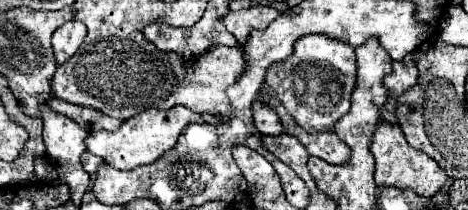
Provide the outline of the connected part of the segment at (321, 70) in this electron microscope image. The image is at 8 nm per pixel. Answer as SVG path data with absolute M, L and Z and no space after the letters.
M306 35L294 43L294 51L286 61L268 67L260 95L274 95L304 131L316 133L330 129L350 109L350 95L354 87L354 47L328 35Z

